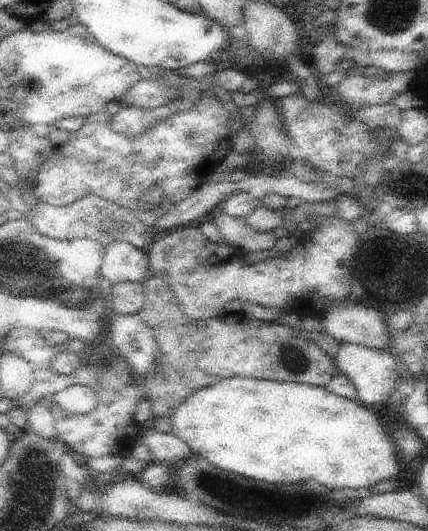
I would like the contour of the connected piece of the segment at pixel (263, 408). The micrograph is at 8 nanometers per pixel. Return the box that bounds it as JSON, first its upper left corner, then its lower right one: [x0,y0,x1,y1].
[170,376,400,490]

